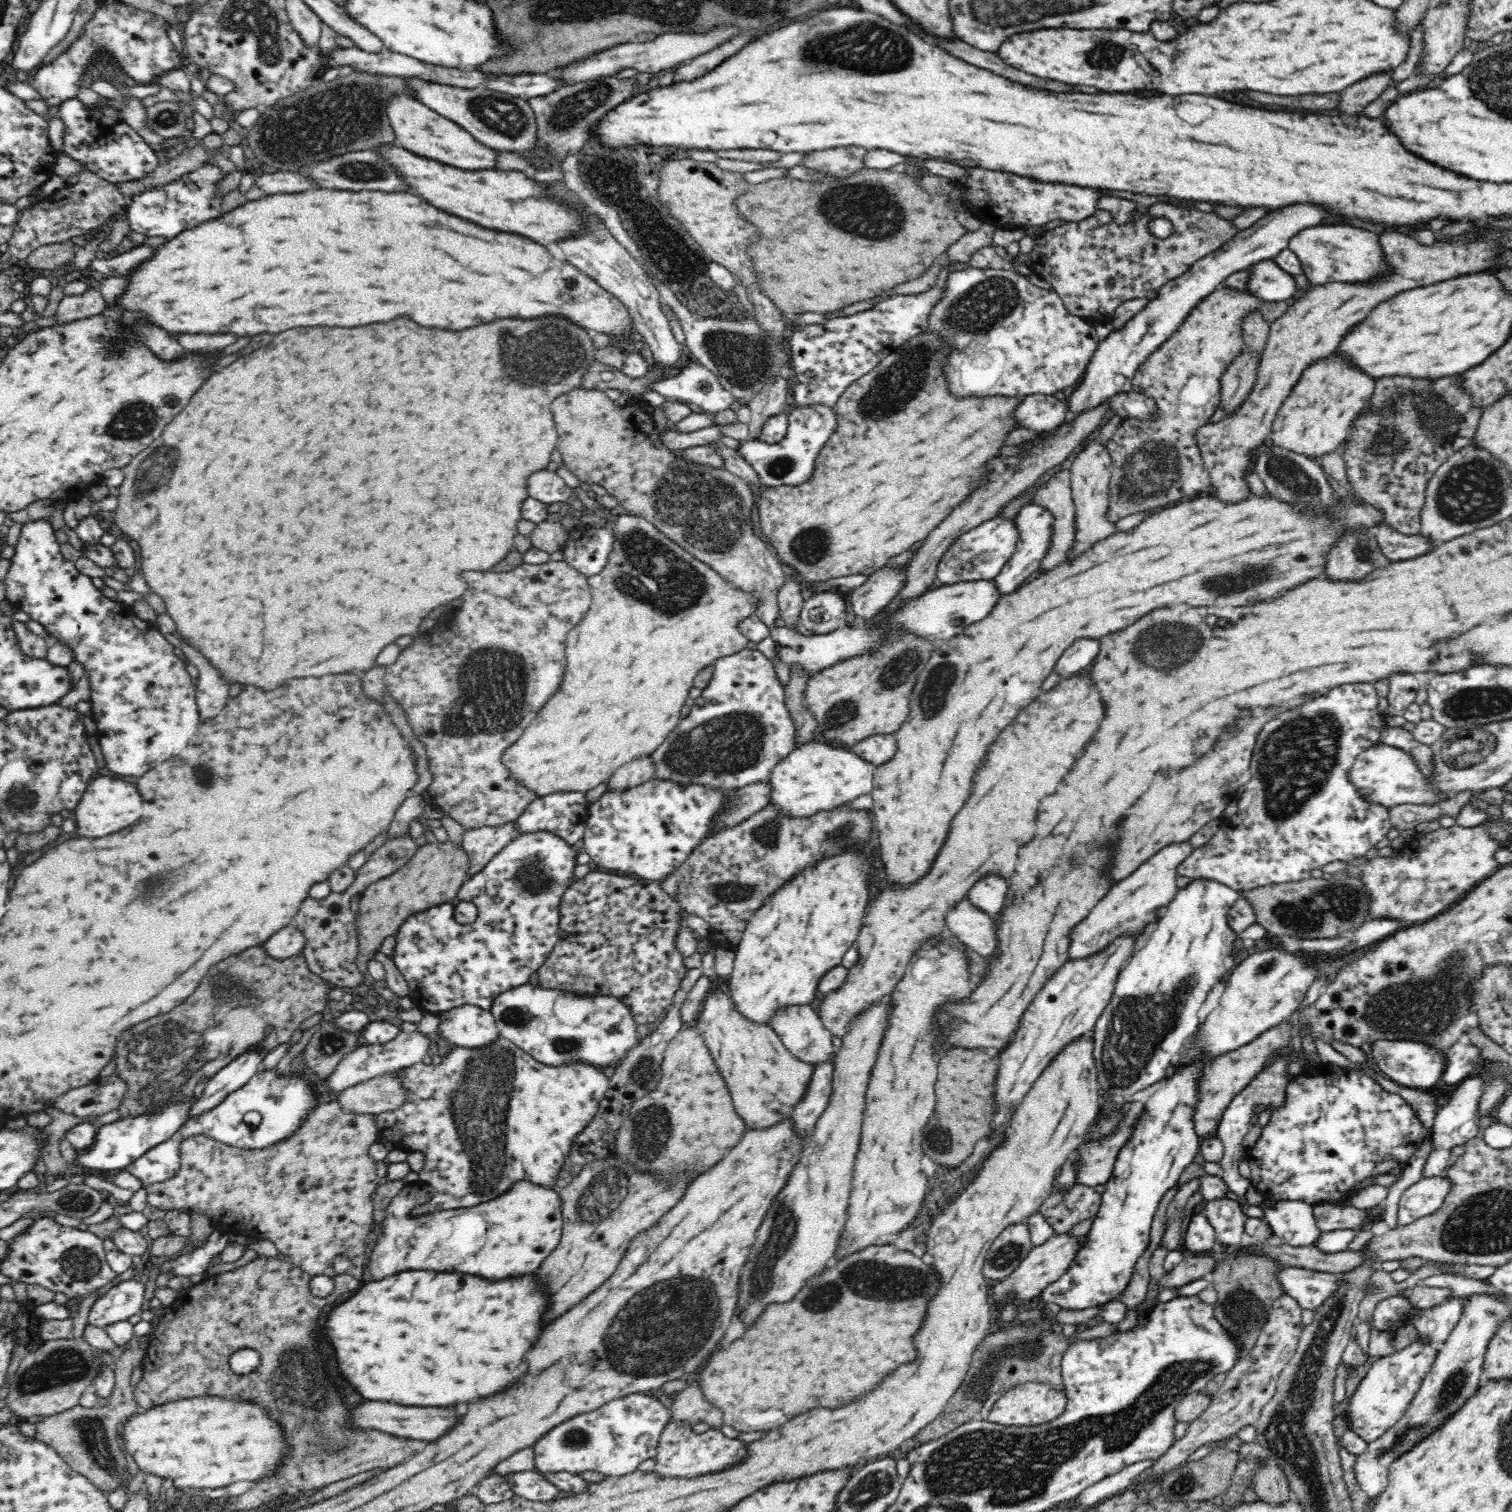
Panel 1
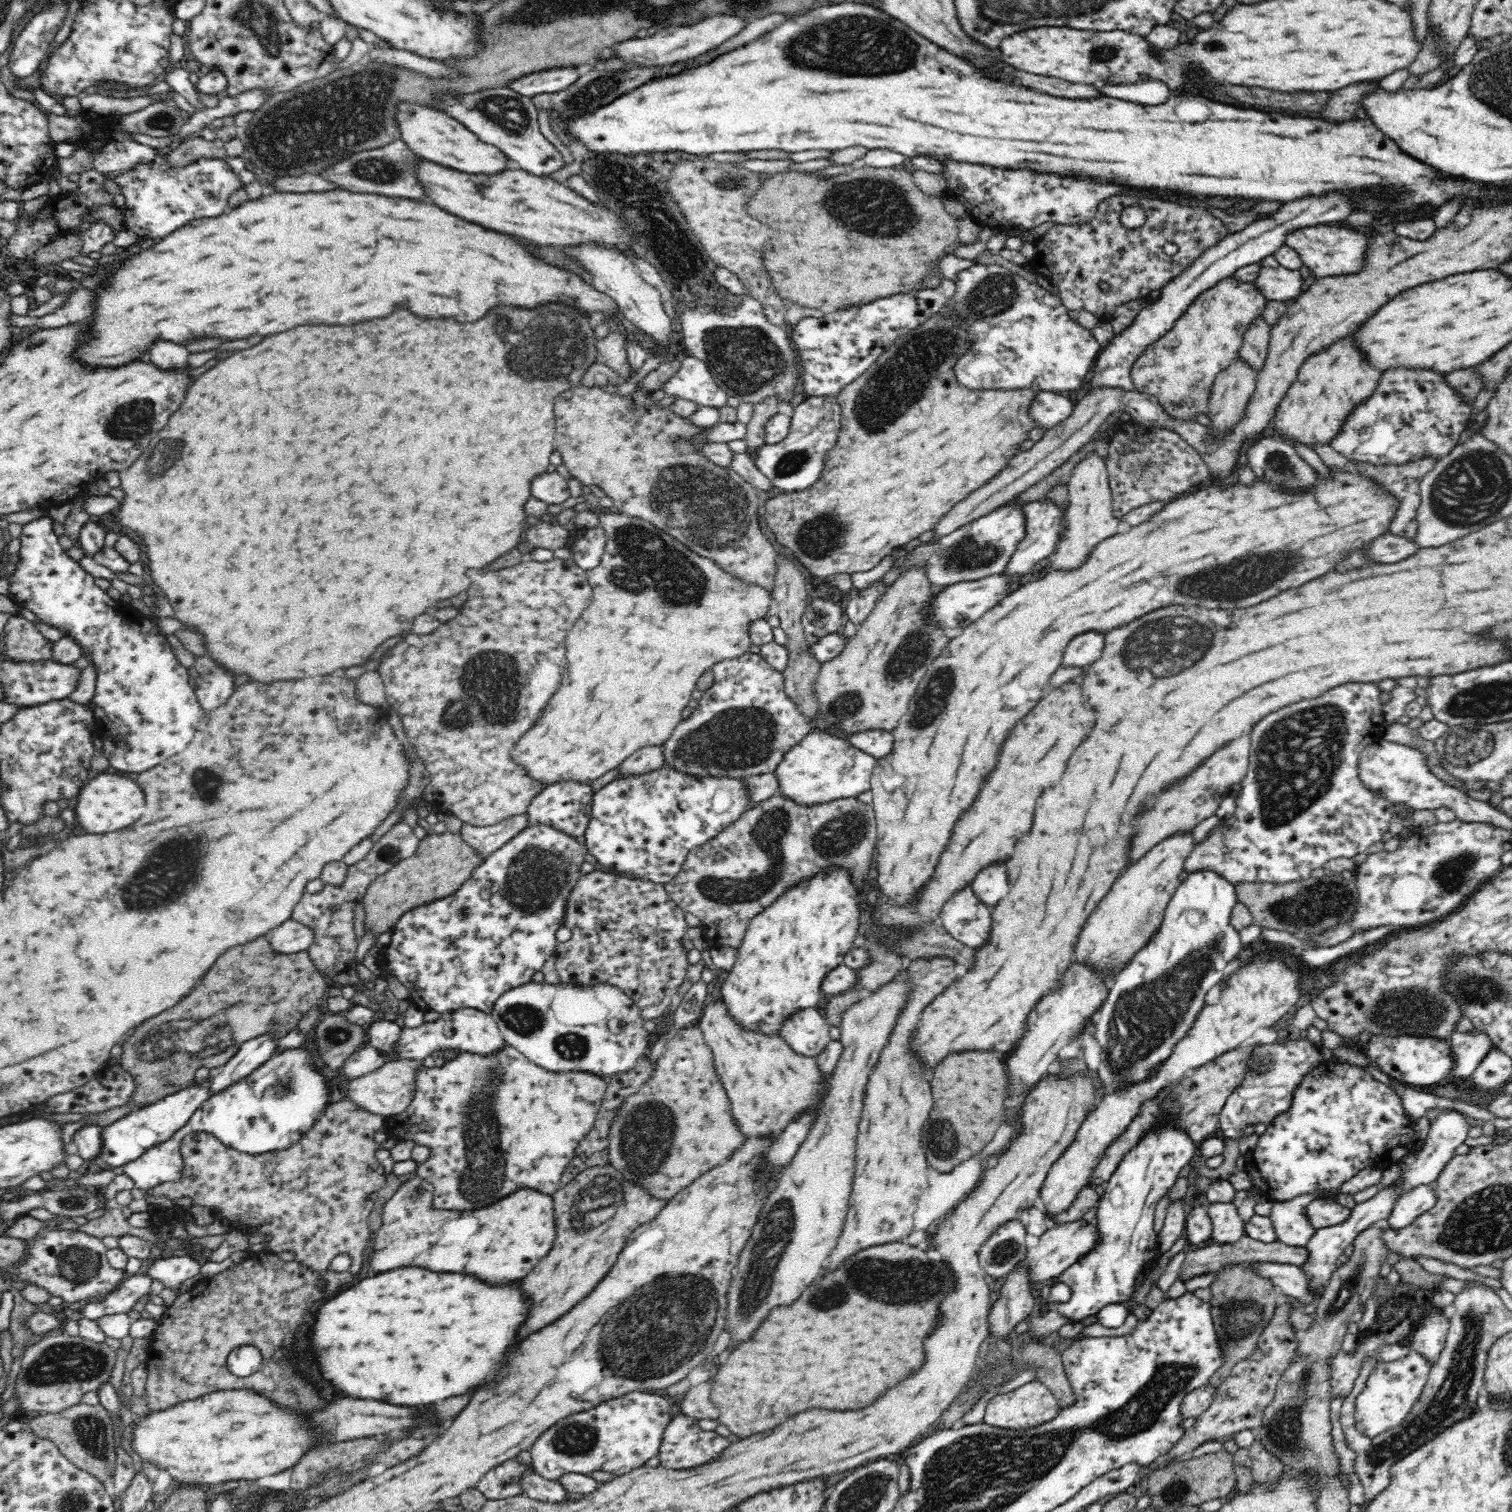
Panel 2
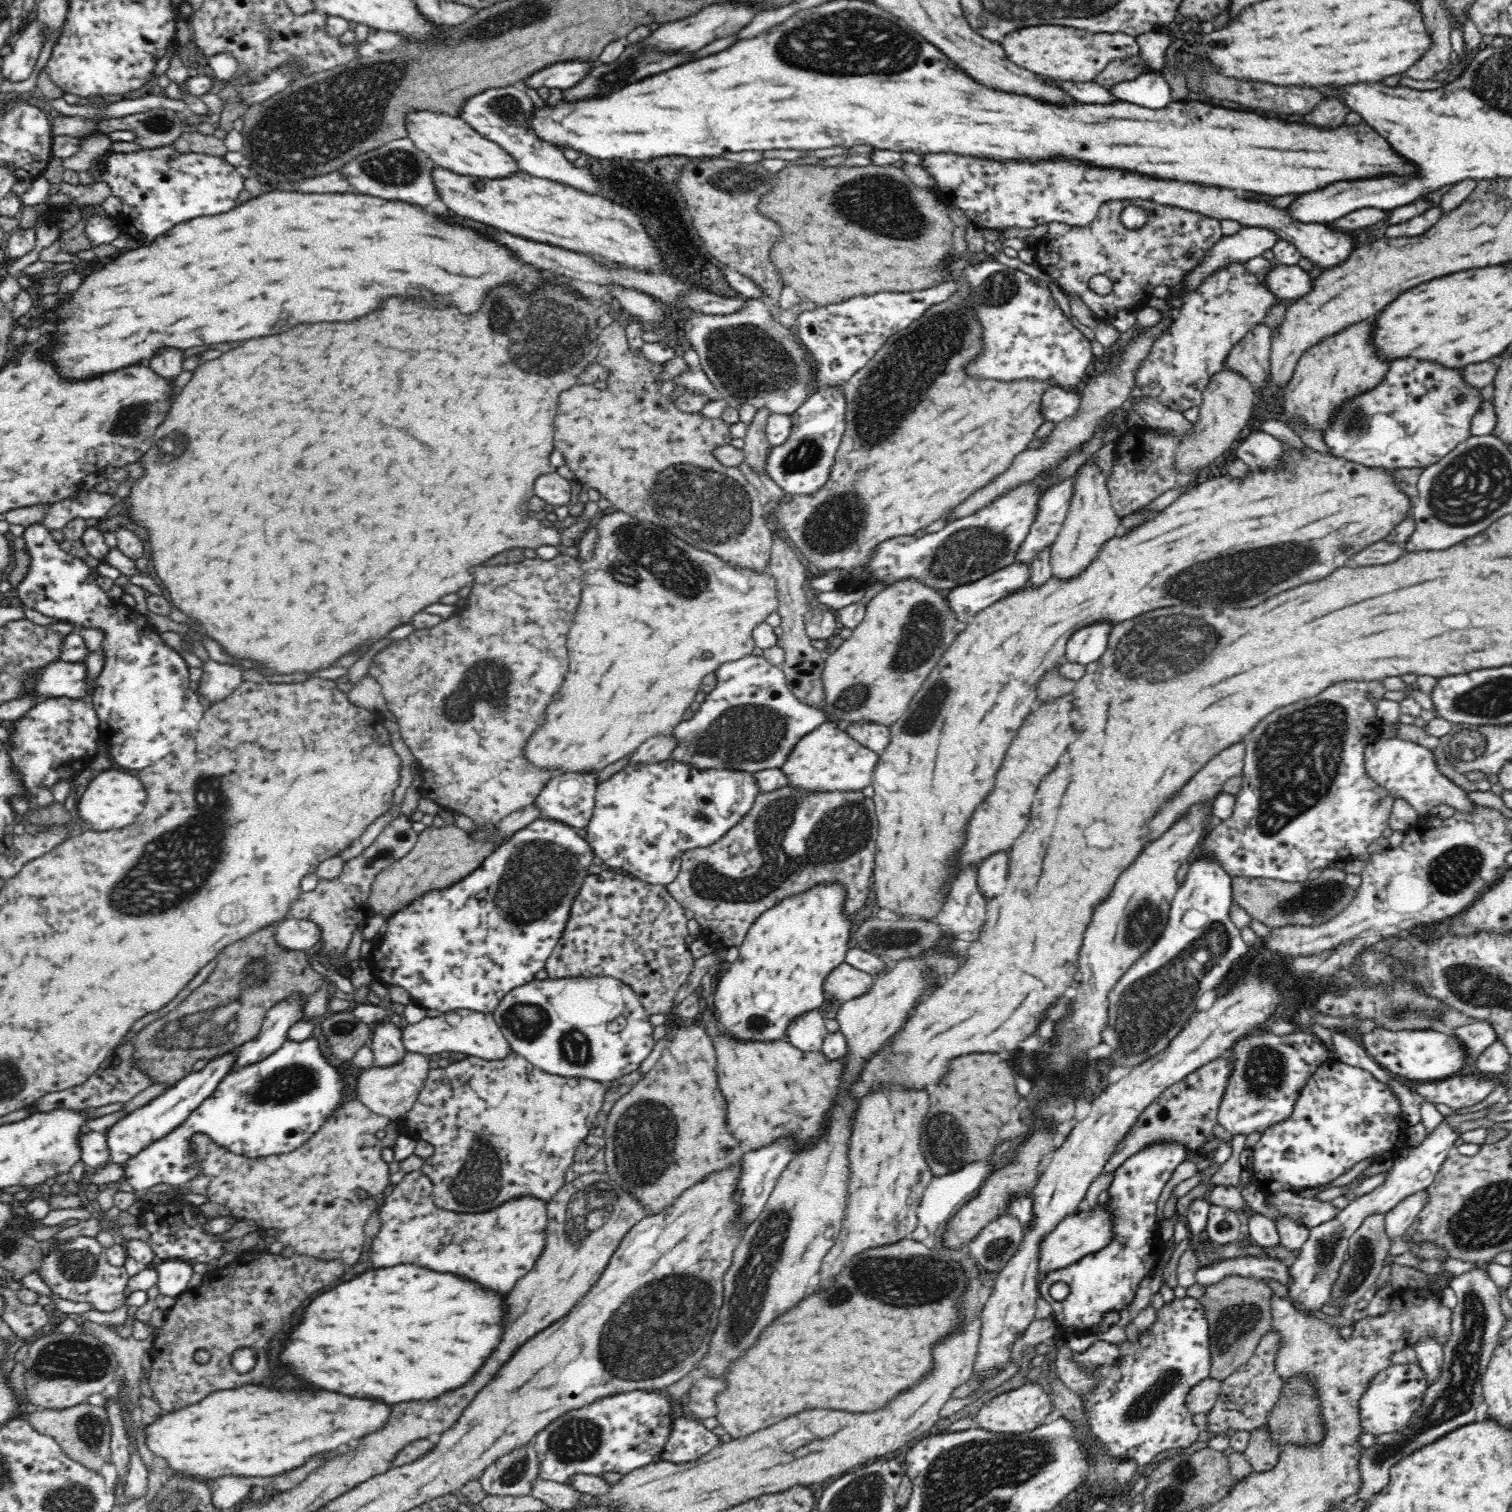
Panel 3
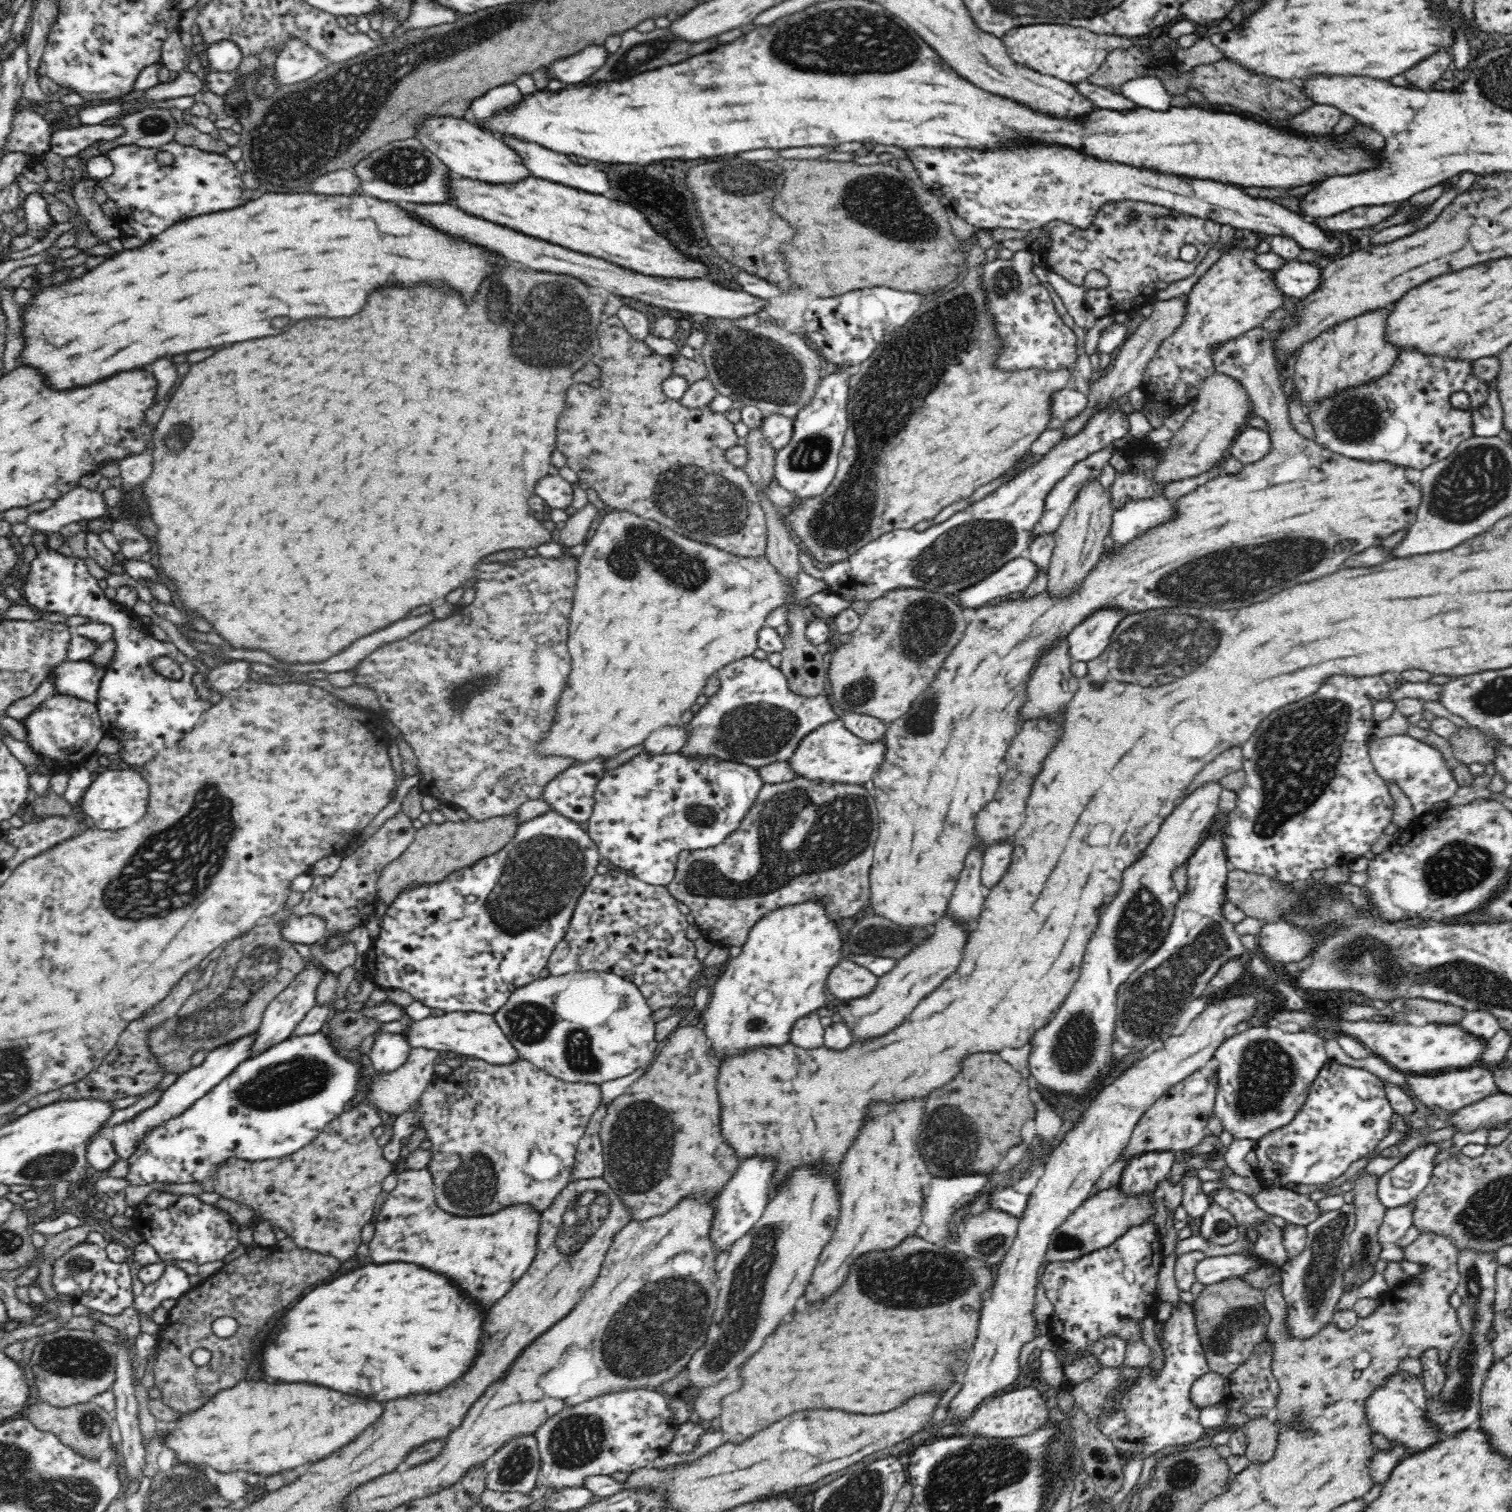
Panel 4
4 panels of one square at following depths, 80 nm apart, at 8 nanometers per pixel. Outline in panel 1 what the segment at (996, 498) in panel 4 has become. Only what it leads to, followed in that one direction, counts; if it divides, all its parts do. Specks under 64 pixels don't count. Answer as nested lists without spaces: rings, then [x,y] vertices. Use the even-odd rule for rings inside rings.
[[[998,513],[997,517],[980,524],[980,527],[956,537],[955,542],[950,545],[939,562],[936,578],[944,585],[993,580],[1016,550],[1018,542],[1016,528],[1014,521],[1002,520]]]

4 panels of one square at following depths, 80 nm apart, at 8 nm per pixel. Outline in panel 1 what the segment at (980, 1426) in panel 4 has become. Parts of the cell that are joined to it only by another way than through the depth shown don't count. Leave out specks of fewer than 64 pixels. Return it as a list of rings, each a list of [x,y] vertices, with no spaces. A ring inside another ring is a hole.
[[[1035,1381],[1026,1382],[1001,1395],[992,1406],[987,1421],[1003,1426],[1036,1427],[1056,1420],[1064,1413],[1067,1404],[1066,1392],[1062,1389]]]

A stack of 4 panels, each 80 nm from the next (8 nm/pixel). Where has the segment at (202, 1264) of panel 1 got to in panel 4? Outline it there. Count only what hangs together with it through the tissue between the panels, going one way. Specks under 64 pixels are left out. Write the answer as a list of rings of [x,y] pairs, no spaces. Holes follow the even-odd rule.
[[[167,1262],[162,1276],[157,1281],[152,1281],[152,1284],[144,1286],[143,1294],[135,1298],[134,1308],[140,1314],[151,1316],[161,1302],[168,1298],[179,1299],[191,1289],[188,1277],[189,1274],[184,1269],[178,1267],[177,1264]]]

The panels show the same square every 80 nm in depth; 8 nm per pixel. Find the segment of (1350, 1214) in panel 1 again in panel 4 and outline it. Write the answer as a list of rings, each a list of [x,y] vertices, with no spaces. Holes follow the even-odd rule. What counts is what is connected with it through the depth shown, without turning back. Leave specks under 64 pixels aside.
[[[1262,1188],[1259,1194],[1255,1194],[1255,1202],[1268,1214],[1282,1216],[1290,1225],[1307,1227],[1325,1213],[1318,1202],[1293,1188]]]

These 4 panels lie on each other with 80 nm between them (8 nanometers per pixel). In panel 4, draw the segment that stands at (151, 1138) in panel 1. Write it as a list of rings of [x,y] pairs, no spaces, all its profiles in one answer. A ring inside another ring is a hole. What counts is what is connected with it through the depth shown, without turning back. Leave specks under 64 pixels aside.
[[[256,1034],[248,1035],[207,1052],[204,1062],[200,1066],[192,1067],[184,1074],[178,1076],[175,1082],[161,1094],[153,1106],[139,1112],[126,1122],[114,1125],[112,1128],[114,1142],[112,1142],[112,1144],[114,1152],[118,1155],[118,1159],[128,1160],[142,1142],[146,1140],[148,1133],[165,1125],[169,1120],[182,1115],[183,1112],[187,1111],[196,1101],[205,1097],[206,1094],[211,1091],[211,1088],[220,1084],[238,1064],[248,1059],[250,1048],[252,1048],[252,1044],[254,1044],[254,1038],[256,1038]]]

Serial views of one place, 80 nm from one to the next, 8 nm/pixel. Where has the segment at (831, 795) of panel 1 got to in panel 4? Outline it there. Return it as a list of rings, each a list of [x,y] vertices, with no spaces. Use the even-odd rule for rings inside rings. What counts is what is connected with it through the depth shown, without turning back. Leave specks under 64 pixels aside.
[[[836,718],[807,734],[796,746],[788,765],[790,771],[794,771],[794,778],[800,777],[824,783],[864,785],[874,779],[876,768],[884,762],[884,752],[886,752],[885,743],[866,743],[845,727],[842,718]]]

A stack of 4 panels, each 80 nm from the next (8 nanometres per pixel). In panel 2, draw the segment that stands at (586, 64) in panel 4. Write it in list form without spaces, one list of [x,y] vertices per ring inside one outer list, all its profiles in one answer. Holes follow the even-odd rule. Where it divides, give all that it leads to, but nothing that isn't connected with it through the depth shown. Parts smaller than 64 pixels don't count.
[[[561,67],[546,69],[544,72],[533,72],[522,75],[516,80],[510,80],[506,87],[518,94],[533,96],[544,93],[555,93],[566,90],[572,82],[578,80],[576,67]]]

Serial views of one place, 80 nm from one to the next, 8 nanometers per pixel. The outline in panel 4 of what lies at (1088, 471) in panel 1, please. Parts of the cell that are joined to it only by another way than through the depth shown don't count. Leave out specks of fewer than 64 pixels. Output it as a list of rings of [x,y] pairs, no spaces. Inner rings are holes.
[[[1100,479],[1088,480],[1076,494],[1060,528],[1054,532],[1054,548],[1047,572],[1047,590],[1053,596],[1076,590],[1076,586],[1086,578],[1088,572],[1094,568],[1094,564],[1100,560],[1114,524],[1113,512],[1109,493],[1100,483]]]

